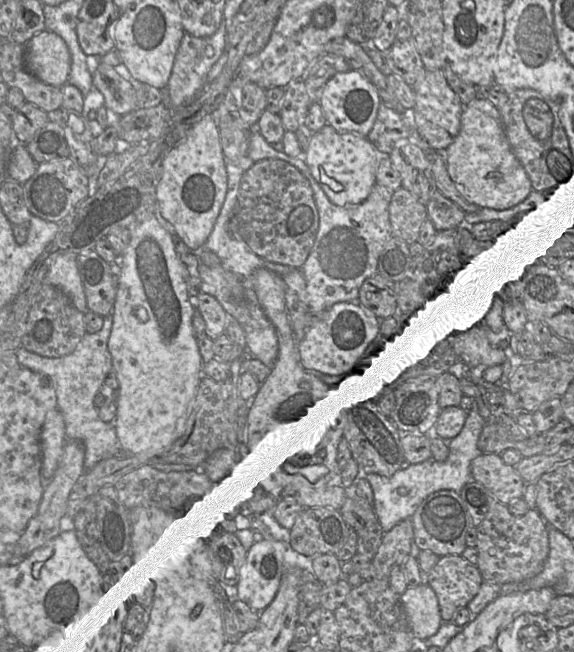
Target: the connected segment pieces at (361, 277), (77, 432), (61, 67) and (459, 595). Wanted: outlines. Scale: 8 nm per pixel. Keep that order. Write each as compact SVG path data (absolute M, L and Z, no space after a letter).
M251 129L249 135L249 146L247 154L238 162L229 162L226 160L227 172L227 191L229 194L229 209L233 209L235 215L235 205L239 184L242 175L257 161L267 158L275 158L288 162L296 167L300 173L308 180L314 195L315 204L319 214L319 227L313 248L301 268L301 273L307 284L308 306L312 314L319 312L328 312L337 303L346 303L354 306L360 306L360 288L364 282L377 275L379 258L385 253L389 245L396 239L391 223L389 206L393 192L387 188L375 185L368 198L359 205L349 207L340 207L329 201L318 182L311 175L310 169L305 163L303 156L291 157L284 152L275 150L260 134L257 129Z
M112 312L104 317L101 330L94 334L86 333L75 350L62 357L49 358L33 353L24 347L16 350L21 366L44 374L51 379L57 397L57 408L65 422L67 440L79 441L85 449L85 470L92 469L98 462L121 453L115 427L103 422L94 405L94 397L102 387L106 377L113 373L112 358L108 350L108 339L113 325Z
M47 29L25 43L27 68L44 83L62 87L68 82L71 53L64 39Z
M461 555L440 556L428 572L428 584L434 590L443 622L450 622L455 612L467 607L483 583L476 565Z

